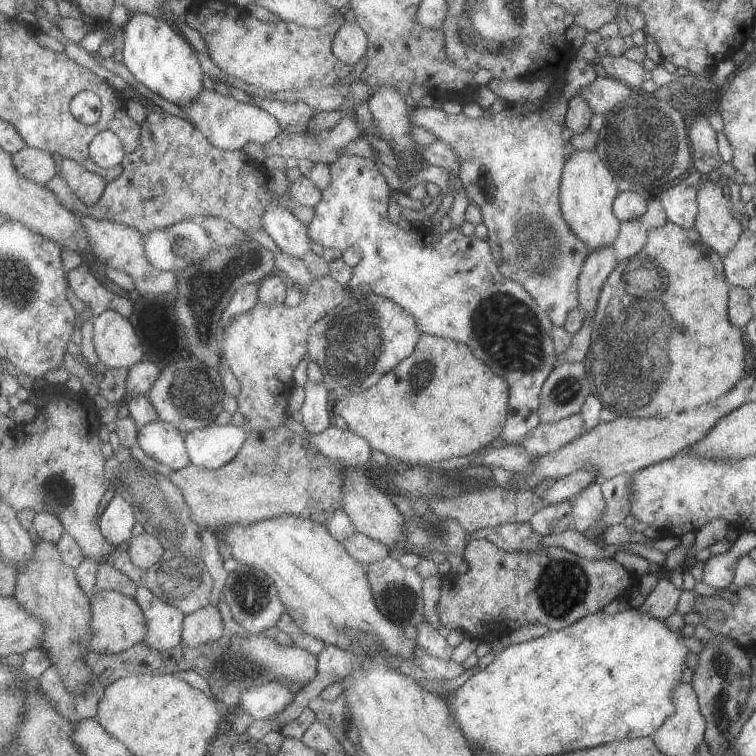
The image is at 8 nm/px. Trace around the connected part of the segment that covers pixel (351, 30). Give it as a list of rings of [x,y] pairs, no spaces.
[[[347,22],[335,40],[335,52],[348,64],[356,66],[367,56],[370,39],[367,30],[358,22]]]

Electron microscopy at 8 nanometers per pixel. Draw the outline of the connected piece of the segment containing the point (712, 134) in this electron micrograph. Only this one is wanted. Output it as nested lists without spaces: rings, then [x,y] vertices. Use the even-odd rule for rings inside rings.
[[[699,115],[688,121],[689,142],[693,158],[692,168],[709,175],[724,162],[719,153],[717,133],[712,129],[707,116]]]

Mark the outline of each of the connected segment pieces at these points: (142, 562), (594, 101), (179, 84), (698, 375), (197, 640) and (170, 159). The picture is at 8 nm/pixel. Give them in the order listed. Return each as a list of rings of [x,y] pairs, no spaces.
[[[147,530],[144,534],[134,537],[129,546],[132,562],[142,568],[144,573],[158,564],[167,551],[164,543]]]
[[[597,76],[594,82],[581,88],[577,94],[582,95],[584,100],[589,102],[594,114],[603,115],[616,108],[617,104],[630,98],[634,91],[627,84],[615,78]]]
[[[138,13],[130,16],[122,32],[126,34],[124,63],[139,82],[182,109],[201,98],[206,90],[204,82],[208,74],[199,52],[172,22],[148,13]]]
[[[667,221],[665,225],[662,227],[658,226],[656,228],[651,228],[647,234],[647,243],[643,246],[643,250],[640,254],[634,259],[631,260],[621,260],[618,262],[617,267],[613,272],[613,277],[609,278],[604,286],[601,288],[599,299],[597,302],[597,309],[595,310],[594,316],[592,319],[591,326],[591,343],[588,349],[588,354],[586,354],[586,358],[583,360],[584,366],[588,371],[588,380],[591,383],[590,388],[592,390],[592,394],[596,395],[601,401],[602,404],[607,407],[610,411],[614,412],[618,417],[634,417],[634,418],[648,418],[655,416],[662,416],[663,414],[676,414],[677,412],[690,412],[690,410],[698,410],[698,408],[702,408],[702,406],[706,406],[710,400],[716,400],[719,396],[722,396],[725,392],[728,392],[740,378],[744,372],[744,355],[748,351],[748,344],[744,336],[744,330],[734,326],[729,319],[729,285],[727,282],[727,278],[725,277],[725,270],[723,267],[723,259],[722,257],[715,251],[712,250],[707,244],[703,243],[701,239],[700,233],[695,229],[685,229],[684,227],[678,226],[670,221]]]
[[[210,604],[198,612],[187,615],[185,620],[186,645],[197,647],[215,643],[228,634],[228,627],[218,605]]]
[[[146,101],[143,104],[148,104],[148,116],[142,124],[142,146],[136,152],[127,153],[123,162],[125,174],[109,183],[100,203],[92,206],[86,204],[72,190],[69,180],[62,174],[52,178],[46,185],[60,198],[61,203],[79,216],[91,216],[103,221],[119,221],[141,230],[146,237],[157,229],[172,227],[198,217],[226,219],[247,233],[250,230],[265,230],[265,216],[275,205],[282,205],[293,211],[296,206],[316,207],[322,202],[322,190],[309,176],[302,176],[291,183],[289,193],[277,194],[274,190],[270,190],[269,174],[262,163],[251,159],[246,152],[218,148],[218,145],[215,145],[213,140],[210,140],[210,137],[190,119],[170,115],[154,102]]]

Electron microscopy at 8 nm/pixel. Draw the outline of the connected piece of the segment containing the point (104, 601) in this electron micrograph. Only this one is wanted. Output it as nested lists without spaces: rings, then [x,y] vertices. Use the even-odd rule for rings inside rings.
[[[103,590],[92,600],[94,618],[91,628],[94,634],[89,644],[90,652],[113,655],[146,642],[146,637],[149,635],[149,622],[147,621],[145,610],[137,597],[130,598],[130,596],[120,591]]]

